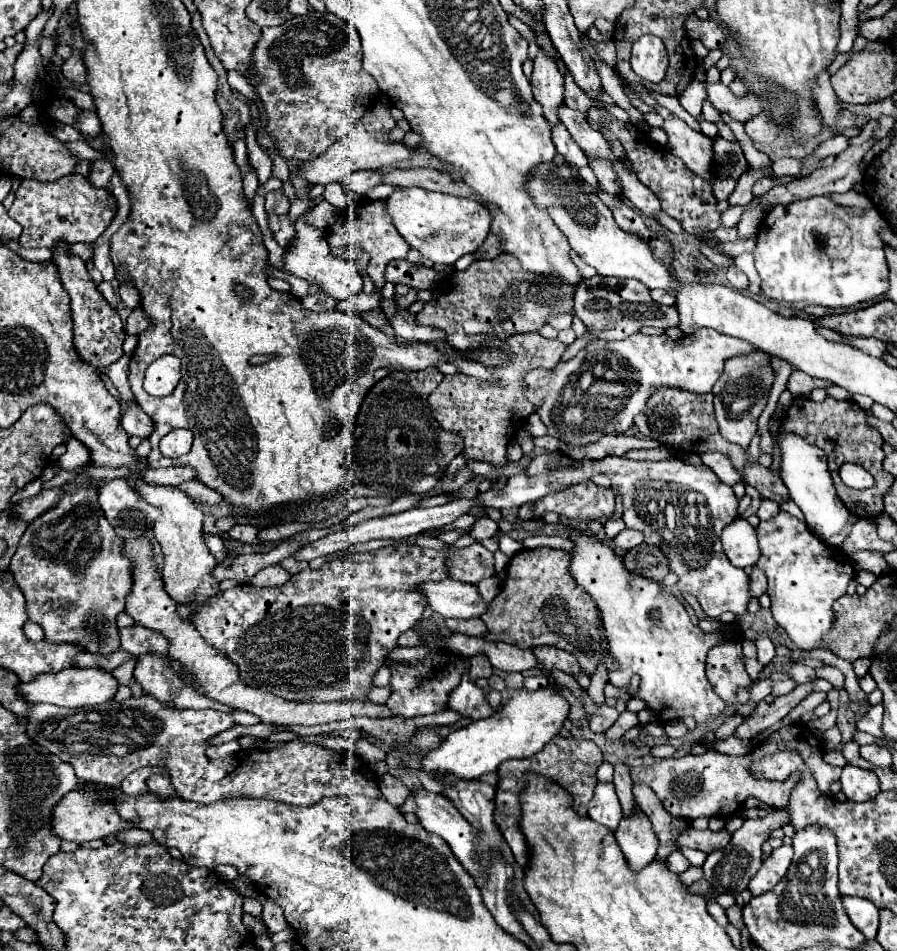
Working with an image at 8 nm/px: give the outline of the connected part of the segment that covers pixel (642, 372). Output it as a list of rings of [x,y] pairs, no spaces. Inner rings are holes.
[[[698,330],[678,342],[666,334],[632,334],[620,342],[596,340],[566,364],[558,362],[552,370],[528,372],[524,376],[526,398],[536,406],[536,414],[550,436],[566,444],[584,446],[606,434],[626,432],[634,424],[634,416],[646,408],[654,386],[680,386],[696,394],[710,392],[724,370],[724,362],[752,350],[760,348],[716,330]],[[590,386],[596,392],[590,392]]]

